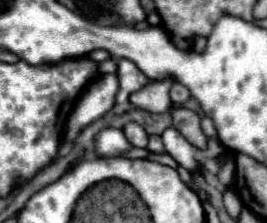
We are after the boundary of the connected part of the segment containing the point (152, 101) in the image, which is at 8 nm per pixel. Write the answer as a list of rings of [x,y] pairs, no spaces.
[[[173,78],[155,80],[155,82],[147,84],[145,88],[133,92],[129,96],[129,102],[135,108],[147,110],[147,112],[153,112],[153,114],[167,112],[172,106],[170,99],[171,84],[173,84]]]

